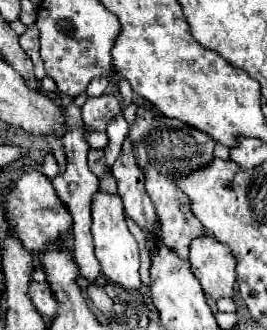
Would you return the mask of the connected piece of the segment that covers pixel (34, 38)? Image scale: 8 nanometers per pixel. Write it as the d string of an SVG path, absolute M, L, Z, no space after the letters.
M37 25L27 27L27 31L21 35L21 47L31 57L33 67L35 67L35 77L37 77L37 81L41 81L45 77L45 69L43 69L43 59L39 55L39 33L37 33Z

